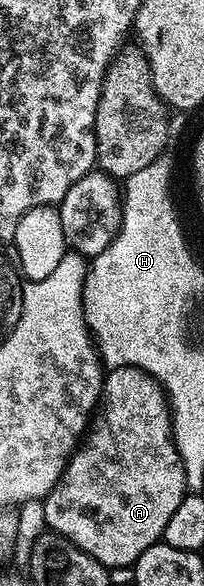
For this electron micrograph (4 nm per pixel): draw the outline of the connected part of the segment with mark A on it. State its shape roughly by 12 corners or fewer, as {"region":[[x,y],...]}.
{"region":[[112,368],[43,500],[110,569],[162,542],[186,494],[157,380]]}

